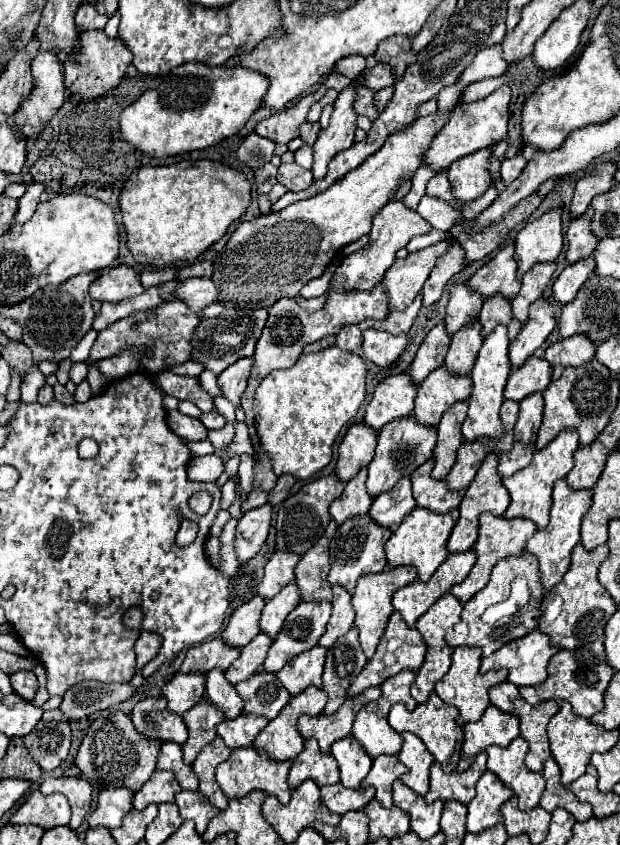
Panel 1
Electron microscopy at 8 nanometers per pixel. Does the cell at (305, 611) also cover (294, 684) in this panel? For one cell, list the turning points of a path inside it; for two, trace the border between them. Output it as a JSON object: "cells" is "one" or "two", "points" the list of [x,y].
{"cells":"two","points":[[277,673],[294,656],[299,656],[306,652],[306,650],[318,645]]}

